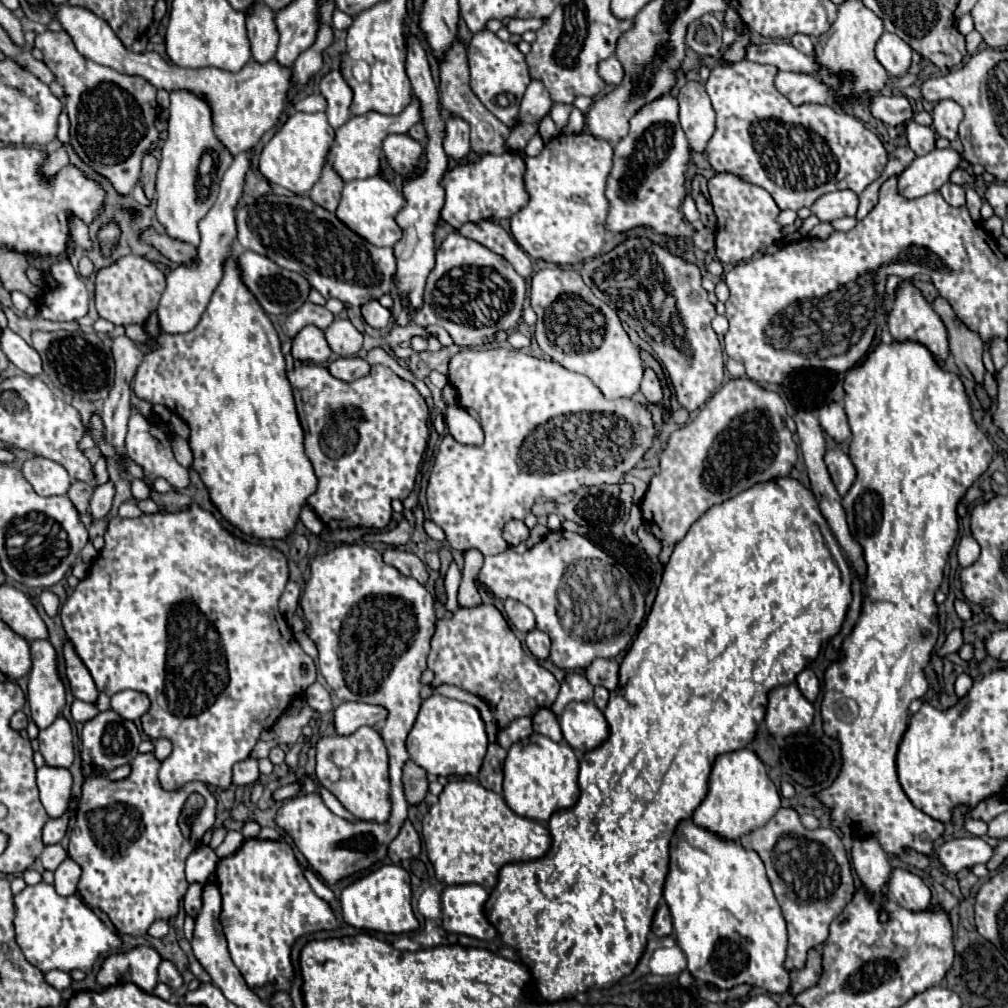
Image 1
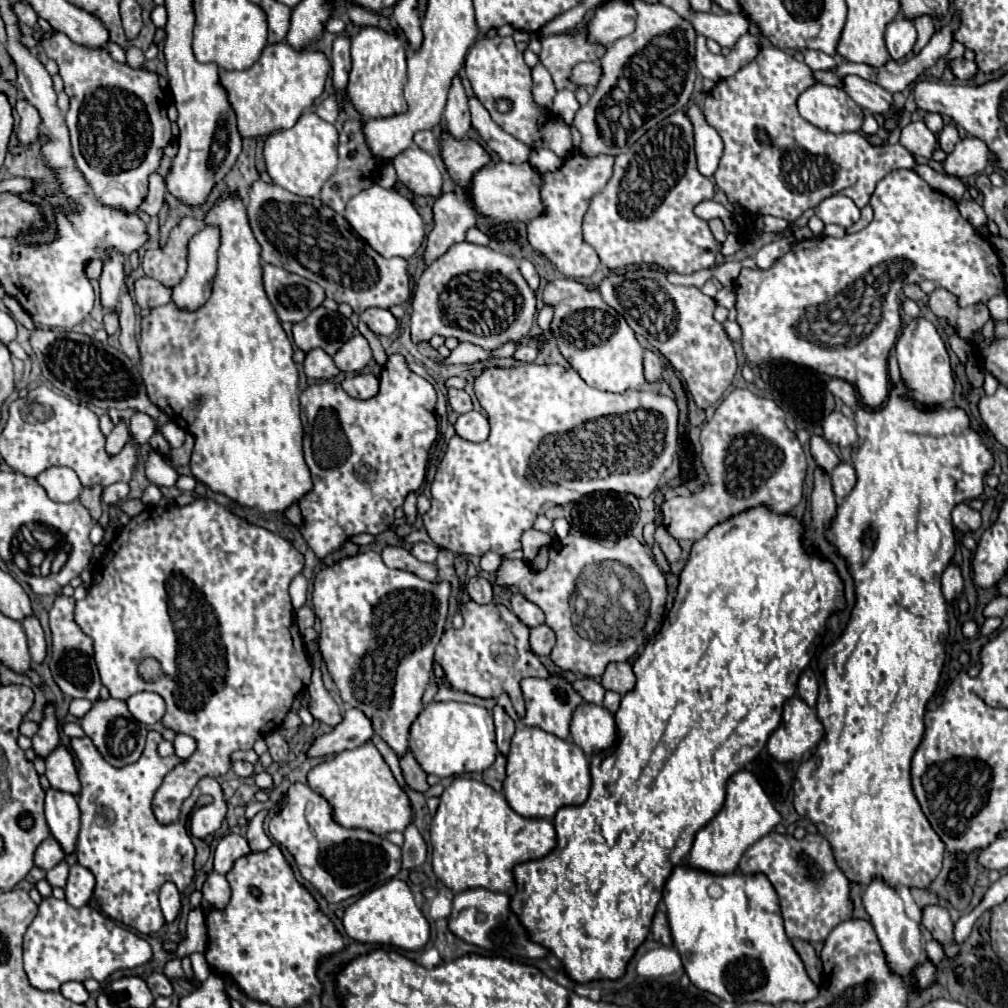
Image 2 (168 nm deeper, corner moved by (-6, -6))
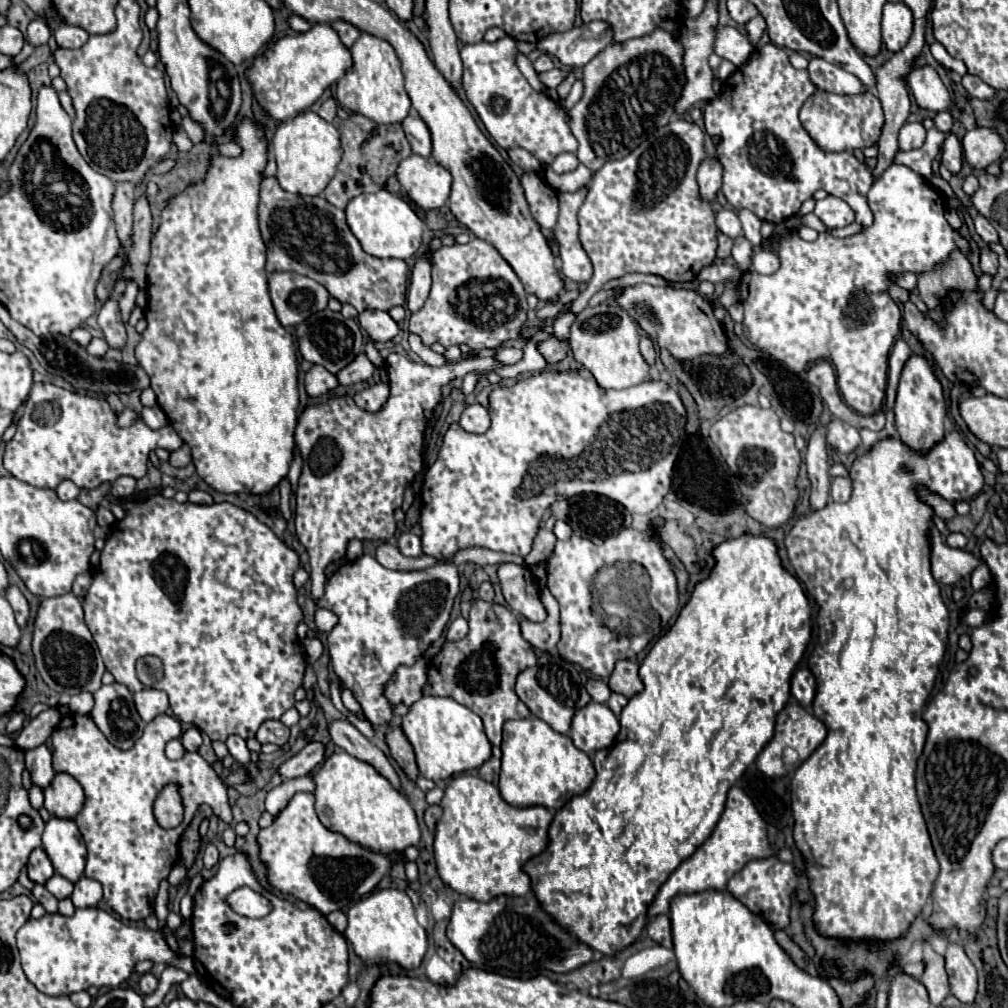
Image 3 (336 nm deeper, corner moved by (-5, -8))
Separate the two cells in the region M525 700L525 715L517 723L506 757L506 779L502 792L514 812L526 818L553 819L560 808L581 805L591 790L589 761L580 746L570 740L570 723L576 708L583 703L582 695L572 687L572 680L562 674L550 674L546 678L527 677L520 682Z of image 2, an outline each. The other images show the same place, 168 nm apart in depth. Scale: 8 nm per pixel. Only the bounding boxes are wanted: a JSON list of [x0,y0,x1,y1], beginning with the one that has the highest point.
[[520,674,583,740],[502,723,591,819]]

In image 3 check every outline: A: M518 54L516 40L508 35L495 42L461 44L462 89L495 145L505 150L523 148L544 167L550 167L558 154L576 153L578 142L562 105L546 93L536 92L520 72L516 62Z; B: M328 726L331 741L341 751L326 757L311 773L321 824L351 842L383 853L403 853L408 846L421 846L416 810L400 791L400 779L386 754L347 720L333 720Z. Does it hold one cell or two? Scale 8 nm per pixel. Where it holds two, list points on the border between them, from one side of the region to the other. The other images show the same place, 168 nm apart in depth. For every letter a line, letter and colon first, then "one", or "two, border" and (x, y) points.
A: one
B: two, border (341, 750), (343, 749), (359, 759), (368, 761), (399, 790)

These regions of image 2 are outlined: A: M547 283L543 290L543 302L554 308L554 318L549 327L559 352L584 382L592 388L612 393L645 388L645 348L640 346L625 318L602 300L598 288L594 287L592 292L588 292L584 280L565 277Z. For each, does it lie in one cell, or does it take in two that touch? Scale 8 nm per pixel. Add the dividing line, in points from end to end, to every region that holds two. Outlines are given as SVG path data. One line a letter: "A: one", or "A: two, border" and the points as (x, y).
A: one

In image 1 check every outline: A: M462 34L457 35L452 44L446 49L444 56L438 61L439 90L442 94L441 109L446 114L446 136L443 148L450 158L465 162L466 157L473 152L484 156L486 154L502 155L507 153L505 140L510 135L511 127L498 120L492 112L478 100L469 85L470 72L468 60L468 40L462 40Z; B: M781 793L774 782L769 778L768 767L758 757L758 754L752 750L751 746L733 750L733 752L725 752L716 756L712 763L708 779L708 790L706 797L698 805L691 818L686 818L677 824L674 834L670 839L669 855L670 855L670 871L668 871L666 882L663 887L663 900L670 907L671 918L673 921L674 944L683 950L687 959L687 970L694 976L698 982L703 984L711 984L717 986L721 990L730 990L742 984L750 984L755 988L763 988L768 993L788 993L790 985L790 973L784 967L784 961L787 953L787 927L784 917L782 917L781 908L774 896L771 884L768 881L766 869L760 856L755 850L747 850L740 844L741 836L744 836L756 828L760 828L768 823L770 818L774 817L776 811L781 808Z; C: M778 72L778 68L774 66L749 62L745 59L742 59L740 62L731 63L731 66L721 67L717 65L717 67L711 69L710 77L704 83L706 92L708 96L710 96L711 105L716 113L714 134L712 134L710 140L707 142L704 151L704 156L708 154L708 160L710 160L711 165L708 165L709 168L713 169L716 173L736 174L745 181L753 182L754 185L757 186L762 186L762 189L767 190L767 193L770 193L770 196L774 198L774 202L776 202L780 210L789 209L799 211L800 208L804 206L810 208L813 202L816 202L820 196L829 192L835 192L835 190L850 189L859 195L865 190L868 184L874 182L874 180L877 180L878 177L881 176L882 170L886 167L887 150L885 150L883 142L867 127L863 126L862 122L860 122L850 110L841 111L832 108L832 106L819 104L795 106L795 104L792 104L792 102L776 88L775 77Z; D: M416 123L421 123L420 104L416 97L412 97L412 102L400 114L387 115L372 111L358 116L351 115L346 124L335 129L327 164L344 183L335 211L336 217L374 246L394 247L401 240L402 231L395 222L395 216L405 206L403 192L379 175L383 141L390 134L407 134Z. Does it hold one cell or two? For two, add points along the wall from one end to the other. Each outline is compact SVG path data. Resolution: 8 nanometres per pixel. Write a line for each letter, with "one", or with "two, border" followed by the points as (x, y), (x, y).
A: two, border (446, 116), (456, 115), (469, 125), (469, 145), (471, 148)
B: two, border (691, 817), (699, 825), (707, 827), (723, 837), (738, 841)
C: one
D: two, border (378, 175), (352, 179), (344, 183)

